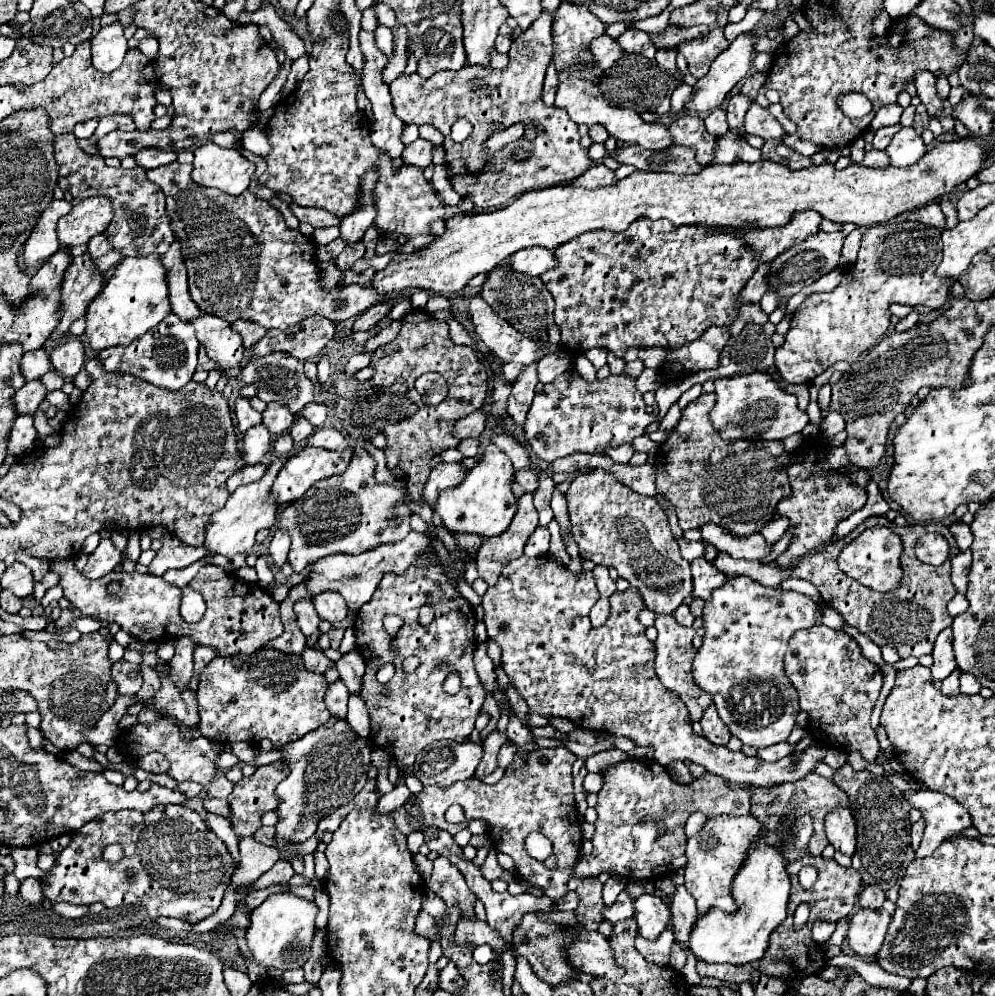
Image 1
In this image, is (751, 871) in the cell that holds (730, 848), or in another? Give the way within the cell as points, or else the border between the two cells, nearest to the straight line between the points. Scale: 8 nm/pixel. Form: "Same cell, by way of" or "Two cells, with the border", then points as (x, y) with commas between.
Two cells, with the border (738, 909), (737, 902), (732, 894), (732, 884), (739, 869), (743, 866), (748, 852), (756, 843), (756, 838), (760, 835), (760, 828), (762, 828)

